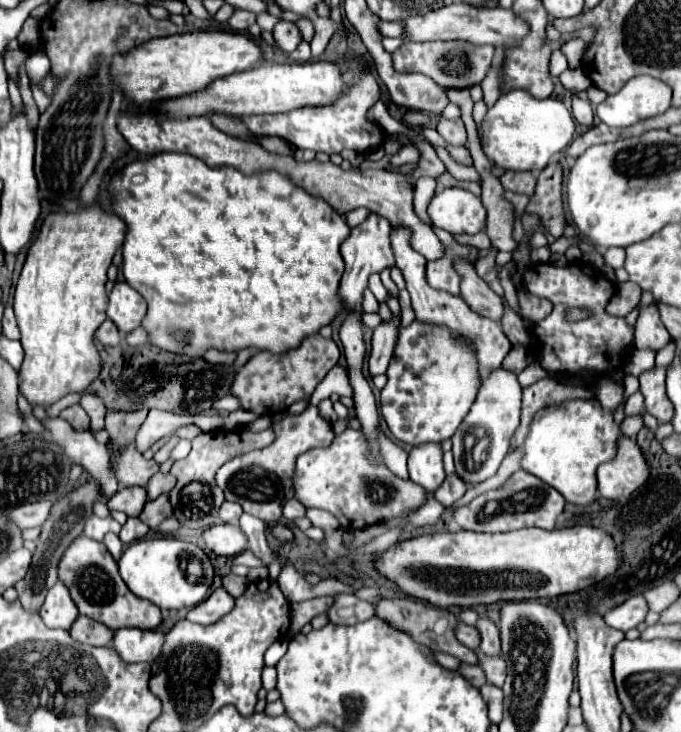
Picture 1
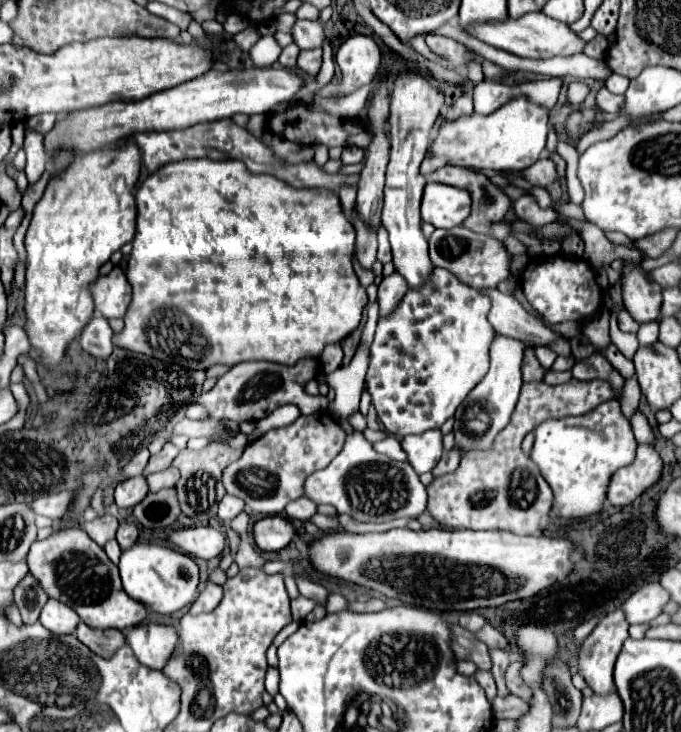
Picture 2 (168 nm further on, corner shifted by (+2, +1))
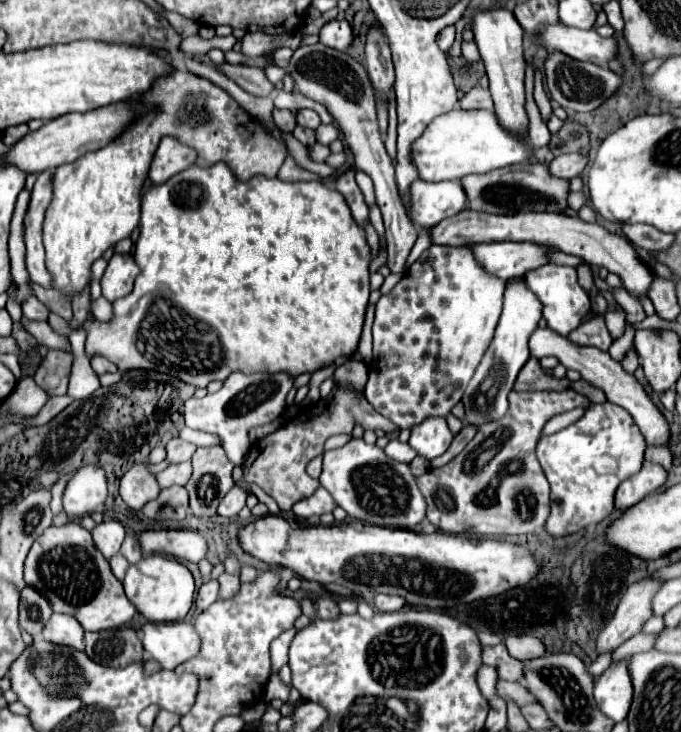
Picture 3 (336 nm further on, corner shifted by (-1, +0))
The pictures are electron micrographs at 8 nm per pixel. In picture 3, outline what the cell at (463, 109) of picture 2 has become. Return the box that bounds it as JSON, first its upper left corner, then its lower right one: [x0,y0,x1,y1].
[459,87,493,111]

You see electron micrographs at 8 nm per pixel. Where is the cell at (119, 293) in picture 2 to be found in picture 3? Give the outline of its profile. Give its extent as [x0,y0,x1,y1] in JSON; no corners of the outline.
[101,253,139,301]

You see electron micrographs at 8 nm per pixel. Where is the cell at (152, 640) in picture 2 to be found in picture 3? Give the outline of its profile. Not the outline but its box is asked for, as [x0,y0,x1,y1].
[143,621,199,669]

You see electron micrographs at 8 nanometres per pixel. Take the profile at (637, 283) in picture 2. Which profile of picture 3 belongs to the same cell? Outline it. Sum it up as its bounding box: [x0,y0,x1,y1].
[429,209,653,297]

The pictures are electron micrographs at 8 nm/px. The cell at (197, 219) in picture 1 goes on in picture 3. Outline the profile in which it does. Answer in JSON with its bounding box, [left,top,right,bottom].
[81,163,371,389]

